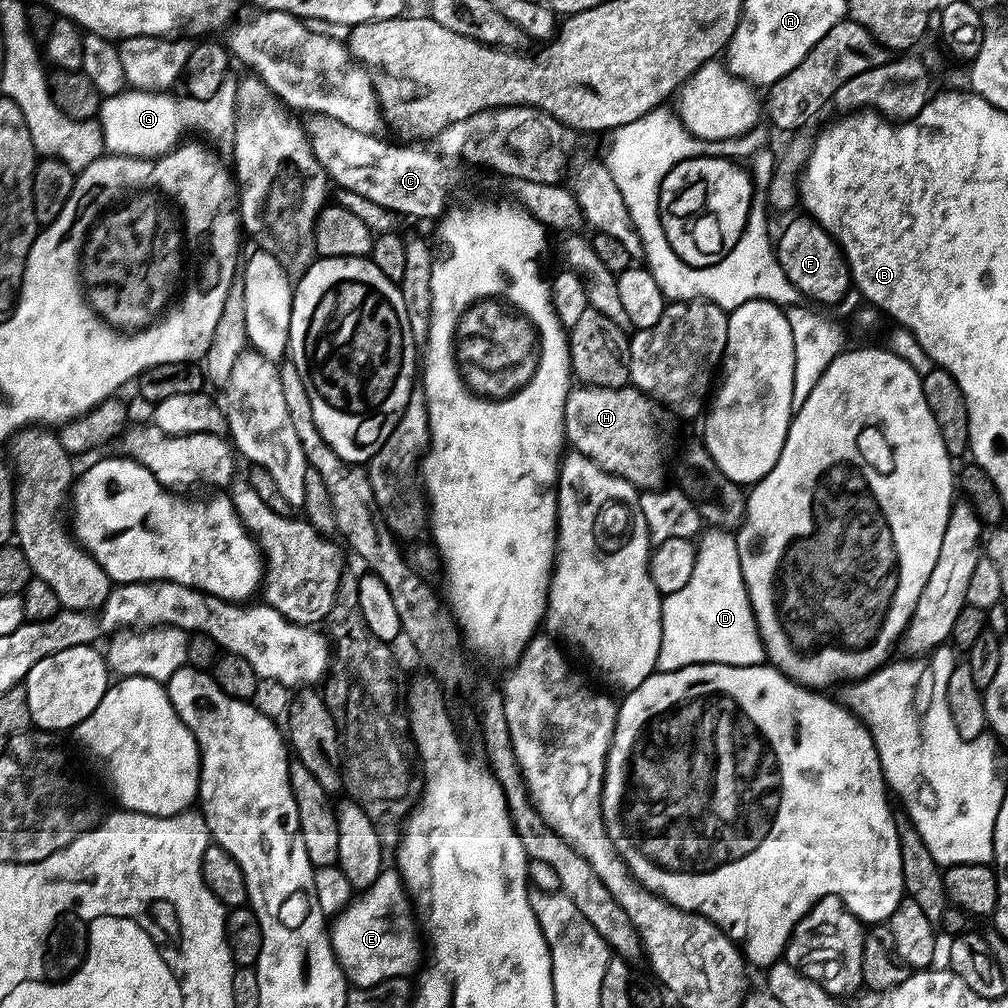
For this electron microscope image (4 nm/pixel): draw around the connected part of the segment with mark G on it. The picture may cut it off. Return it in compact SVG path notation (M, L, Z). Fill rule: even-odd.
M229 74L223 79L217 93L206 99L196 99L187 94L178 98L170 92L148 92L133 88L126 88L114 96L103 97L98 123L103 130L105 149L111 155L156 159L179 143L183 131L198 128L216 140L221 155L230 156L236 137L238 86L239 77Z

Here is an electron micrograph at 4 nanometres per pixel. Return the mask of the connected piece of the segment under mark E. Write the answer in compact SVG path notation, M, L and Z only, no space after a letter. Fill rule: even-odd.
M385 867L374 886L363 889L340 911L340 915L331 921L330 935L336 960L355 987L369 988L387 980L408 978L413 975L412 971L415 973L421 967L418 917L404 888L404 879L395 867Z

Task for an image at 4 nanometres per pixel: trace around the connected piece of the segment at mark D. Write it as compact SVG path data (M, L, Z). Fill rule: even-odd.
M709 527L707 531L696 544L694 574L690 574L690 582L686 582L682 590L674 590L674 594L663 597L660 605L662 642L656 667L662 672L677 672L695 664L729 664L741 668L766 660L756 615L742 578L735 535L716 527Z

